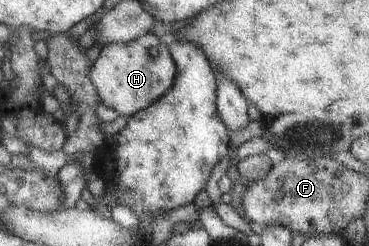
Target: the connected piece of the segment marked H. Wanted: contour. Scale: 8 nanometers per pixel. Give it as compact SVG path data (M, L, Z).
M145 34L130 42L106 44L90 68L88 80L94 83L104 106L119 115L132 117L165 95L173 87L177 74L178 67L167 42L156 35Z

